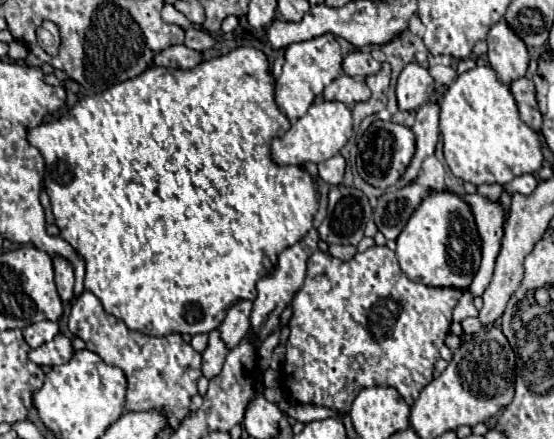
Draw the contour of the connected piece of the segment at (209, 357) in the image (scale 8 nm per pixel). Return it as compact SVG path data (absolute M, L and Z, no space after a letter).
M213 330L209 334L209 346L207 350L203 352L203 374L207 378L213 378L221 372L221 366L225 362L225 356L227 356L229 348L227 344L221 340L221 334L219 330Z

